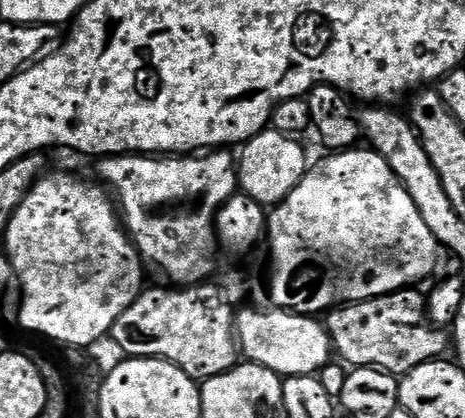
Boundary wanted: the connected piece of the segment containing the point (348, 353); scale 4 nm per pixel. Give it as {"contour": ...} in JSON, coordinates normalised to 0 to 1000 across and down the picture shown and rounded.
{"contour":[[[884,687],[856,691],[852,701],[710,742],[699,775],[718,842],[727,852],[731,844],[748,876],[817,883],[852,897],[888,888],[888,878],[905,878],[916,864],[951,856],[959,847],[953,842],[966,835],[963,789],[923,773],[912,703],[892,696]]]}

